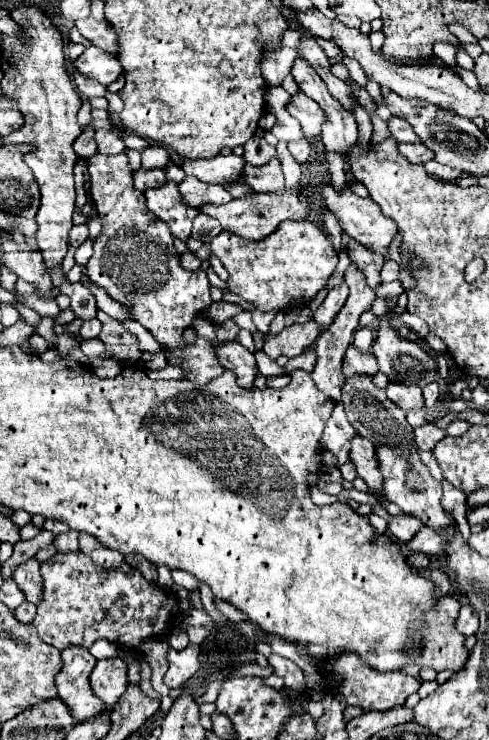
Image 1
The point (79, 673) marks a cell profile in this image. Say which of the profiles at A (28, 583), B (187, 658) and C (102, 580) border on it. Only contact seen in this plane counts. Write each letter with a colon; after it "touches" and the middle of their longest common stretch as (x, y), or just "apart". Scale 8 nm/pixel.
A: apart
B: apart
C: touches (75, 645)

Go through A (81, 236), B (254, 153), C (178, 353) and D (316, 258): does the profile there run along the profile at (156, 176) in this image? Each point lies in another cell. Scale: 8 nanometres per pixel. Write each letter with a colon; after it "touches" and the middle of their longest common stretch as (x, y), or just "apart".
A: apart
B: apart
C: touches (134, 185)
D: apart

